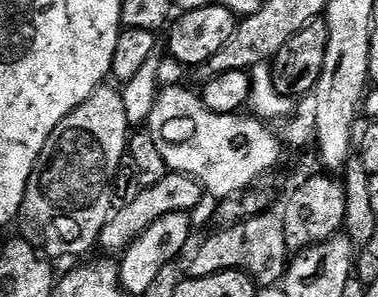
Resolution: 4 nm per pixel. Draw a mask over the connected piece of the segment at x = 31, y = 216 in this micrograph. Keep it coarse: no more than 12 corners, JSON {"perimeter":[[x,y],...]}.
{"perimeter":[[98,88],[53,132],[20,235],[53,262],[96,249],[131,125]]}

